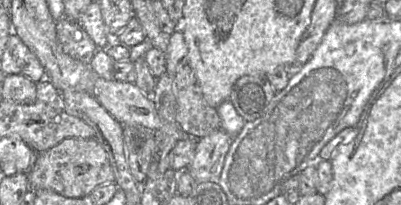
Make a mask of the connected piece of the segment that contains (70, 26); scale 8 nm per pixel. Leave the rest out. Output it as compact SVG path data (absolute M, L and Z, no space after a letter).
M64 16L56 21L56 35L65 54L89 65L97 51L97 46L78 20Z

